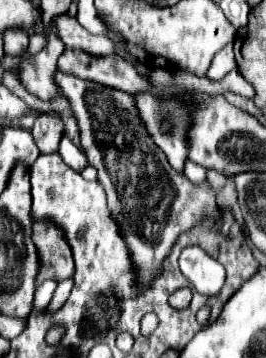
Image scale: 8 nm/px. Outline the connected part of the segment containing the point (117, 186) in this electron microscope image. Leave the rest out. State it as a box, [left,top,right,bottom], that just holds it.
[55,70,221,290]

